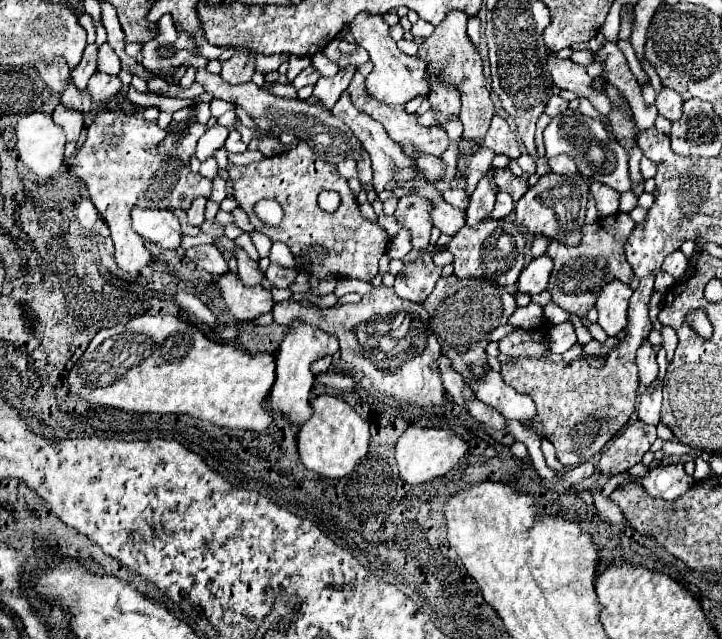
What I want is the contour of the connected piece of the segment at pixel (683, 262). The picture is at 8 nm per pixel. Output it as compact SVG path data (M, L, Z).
M681 250L669 254L665 258L665 262L663 262L663 270L667 274L671 274L675 280L681 280L685 276L685 272L687 272L687 258L685 258L685 254Z

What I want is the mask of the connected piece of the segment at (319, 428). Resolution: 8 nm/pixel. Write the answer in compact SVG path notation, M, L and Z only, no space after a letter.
M317 396L311 402L313 416L305 422L297 436L297 450L307 470L317 472L325 478L343 478L367 456L369 448L369 426L361 416L343 400L335 396Z

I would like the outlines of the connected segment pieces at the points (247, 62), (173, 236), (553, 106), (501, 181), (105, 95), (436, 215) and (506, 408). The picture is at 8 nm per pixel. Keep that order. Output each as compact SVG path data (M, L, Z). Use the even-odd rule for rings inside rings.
M239 48L239 50L235 52L235 56L229 58L229 60L225 60L221 66L223 66L223 68L221 68L219 76L221 76L225 82L229 82L229 84L249 82L251 76L253 76L253 72L255 72L253 58L251 58L249 52L243 50L243 48Z
M133 208L133 230L149 238L151 242L163 246L163 248L179 248L181 242L181 228L179 220L169 210L145 210L145 208Z
M553 96L551 100L549 100L549 104L545 106L545 114L549 114L551 118L555 116L555 114L559 114L559 112L563 112L567 108L567 102L561 98L561 96Z
M499 170L499 174L495 176L495 182L497 182L499 190L511 194L511 198L515 202L529 190L527 182L523 178L519 178L519 176L513 176L509 170Z
M97 72L89 78L89 94L91 94L91 100L97 102L97 104L105 104L109 98L113 98L119 90L123 88L121 80L117 76L109 76L109 74L103 74L103 72Z
M419 182L419 184L413 188L413 192L415 192L415 194L423 194L423 196L433 204L433 210L431 210L433 226L439 228L443 234L457 234L457 230L465 226L465 212L453 208L451 204L447 204L447 202L443 200L443 196L441 196L439 192L435 192L433 186L431 186L433 192L427 192L425 186L429 186L429 184L427 184L427 182Z
M491 370L487 376L471 380L469 386L471 386L471 390L475 392L475 396L481 402L495 408L503 418L517 420L517 422L521 422L525 426L533 424L533 418L537 414L535 402L529 396L519 394L517 390L507 386L503 382L501 374Z

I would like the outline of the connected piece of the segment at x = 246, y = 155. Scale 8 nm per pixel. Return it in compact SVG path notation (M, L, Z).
M255 150L255 152L243 152L243 154L237 154L237 160L233 160L233 154L229 156L229 162L231 164L239 164L239 166L249 166L251 162L261 162L265 156L259 152L259 150Z

